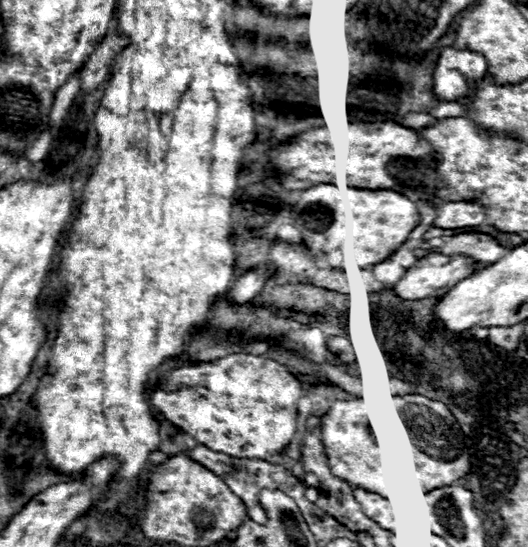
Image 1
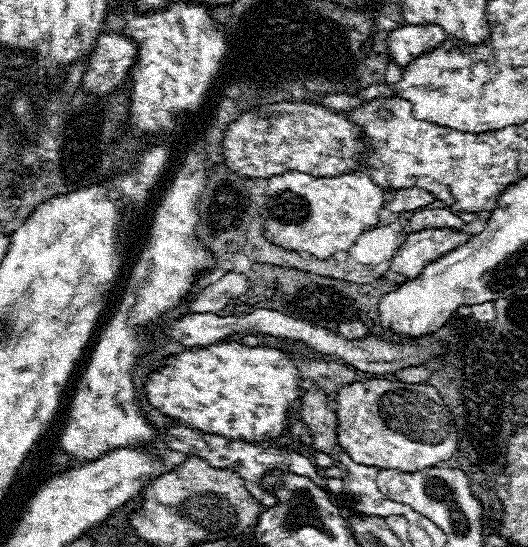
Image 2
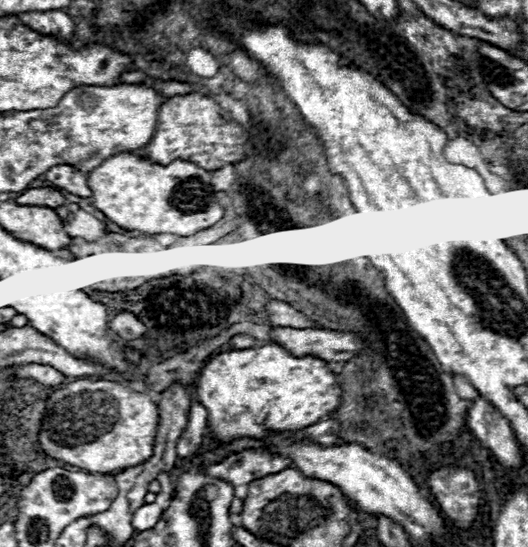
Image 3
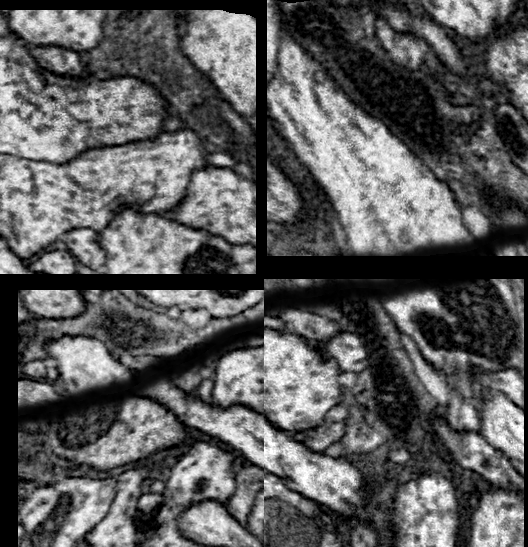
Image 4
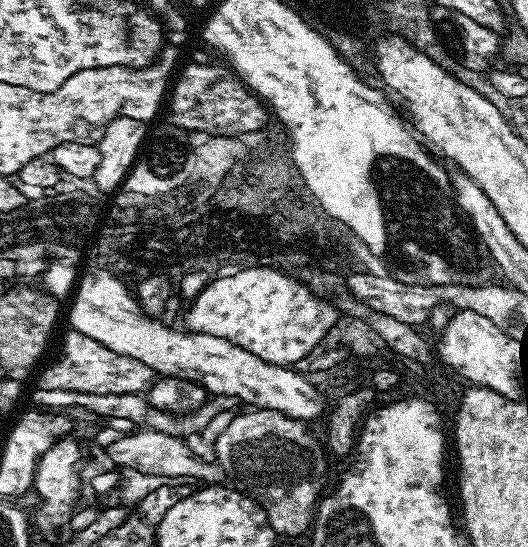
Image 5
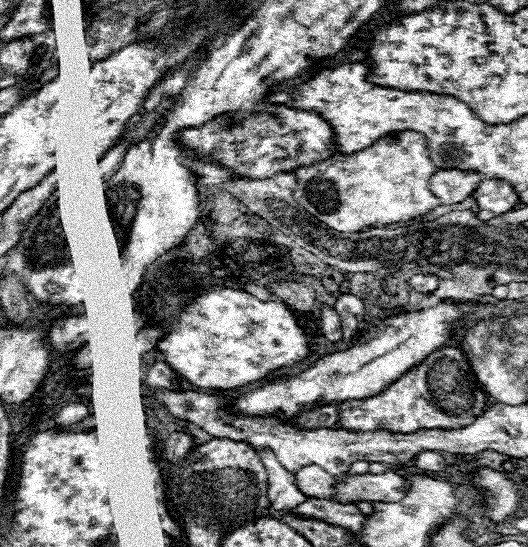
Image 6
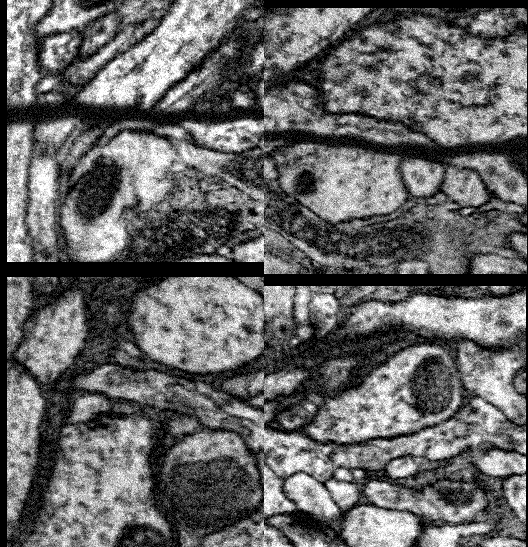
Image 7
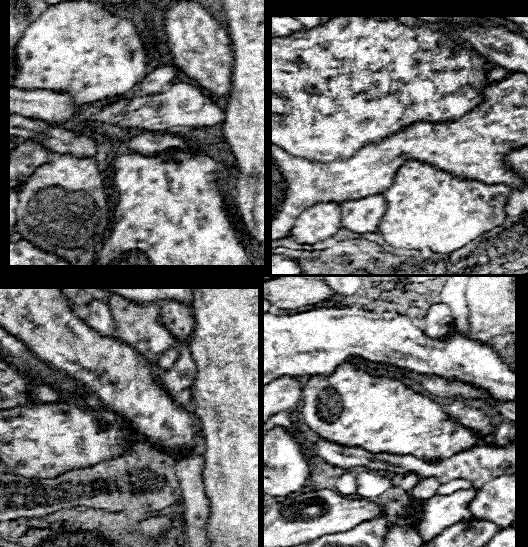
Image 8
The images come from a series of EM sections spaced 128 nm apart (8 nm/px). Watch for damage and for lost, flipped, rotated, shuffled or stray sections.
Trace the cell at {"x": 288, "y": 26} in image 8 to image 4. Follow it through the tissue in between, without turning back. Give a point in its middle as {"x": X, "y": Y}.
{"x": 61, "y": 62}

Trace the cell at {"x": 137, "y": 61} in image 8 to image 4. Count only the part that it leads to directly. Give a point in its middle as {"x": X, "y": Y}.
{"x": 280, "y": 376}

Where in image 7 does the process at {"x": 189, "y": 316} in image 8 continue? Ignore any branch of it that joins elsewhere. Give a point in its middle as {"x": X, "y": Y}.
{"x": 56, "y": 52}

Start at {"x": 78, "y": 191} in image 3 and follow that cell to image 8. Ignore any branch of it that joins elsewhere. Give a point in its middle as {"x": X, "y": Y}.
{"x": 364, "y": 215}

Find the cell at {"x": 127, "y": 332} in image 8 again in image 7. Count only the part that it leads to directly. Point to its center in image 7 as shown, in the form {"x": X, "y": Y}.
{"x": 99, "y": 33}

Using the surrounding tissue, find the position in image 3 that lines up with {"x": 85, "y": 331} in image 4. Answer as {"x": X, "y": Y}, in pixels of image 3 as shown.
{"x": 55, "y": 249}

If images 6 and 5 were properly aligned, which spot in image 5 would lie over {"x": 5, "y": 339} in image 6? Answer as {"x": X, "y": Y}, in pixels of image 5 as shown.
{"x": 464, "y": 307}

